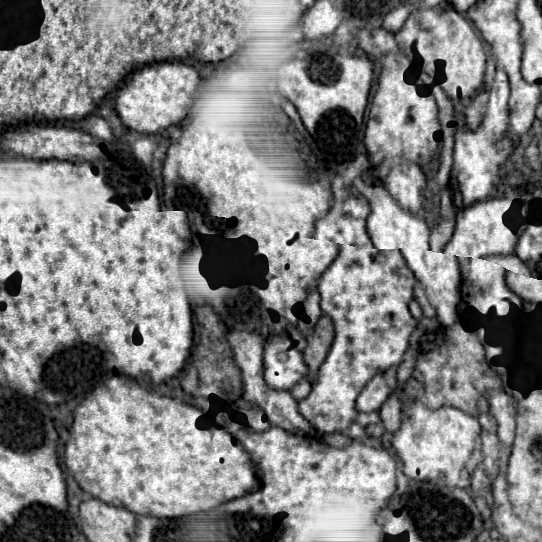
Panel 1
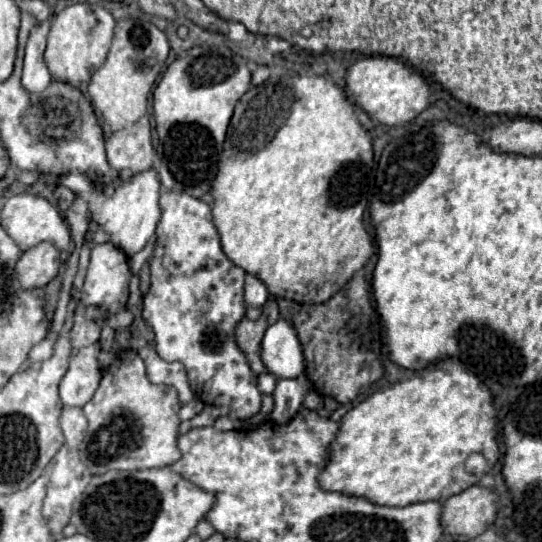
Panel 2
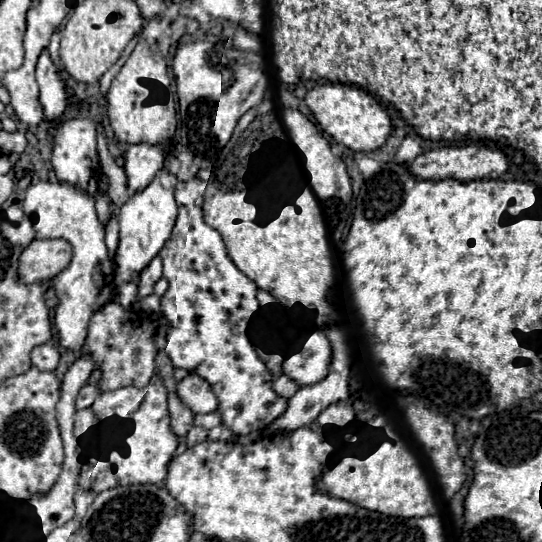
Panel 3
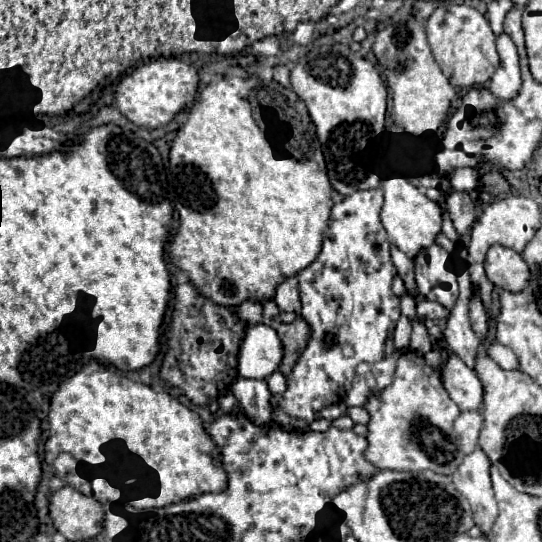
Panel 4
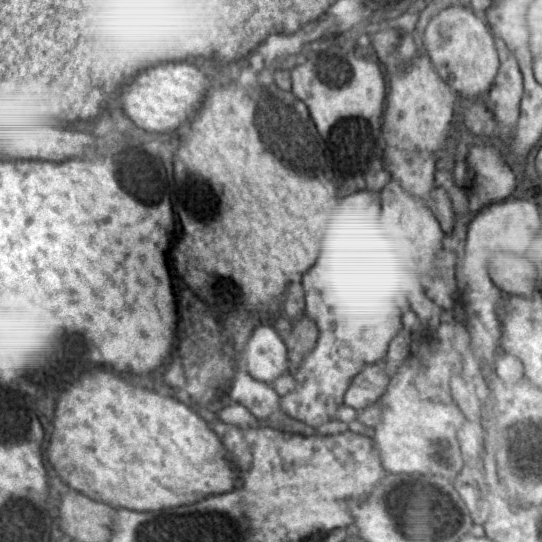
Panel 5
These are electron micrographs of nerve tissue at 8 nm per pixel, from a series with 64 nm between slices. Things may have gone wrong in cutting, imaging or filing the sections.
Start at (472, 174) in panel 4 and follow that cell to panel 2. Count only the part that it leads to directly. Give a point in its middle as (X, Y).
(130, 214)

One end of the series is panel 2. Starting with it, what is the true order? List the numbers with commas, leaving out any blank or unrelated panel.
2, 4, 5, 3, 1

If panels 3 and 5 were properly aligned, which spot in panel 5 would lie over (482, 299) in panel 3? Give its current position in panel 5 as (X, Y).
(32, 280)

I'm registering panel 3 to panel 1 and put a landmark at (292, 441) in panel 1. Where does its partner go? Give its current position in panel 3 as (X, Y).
(284, 442)

